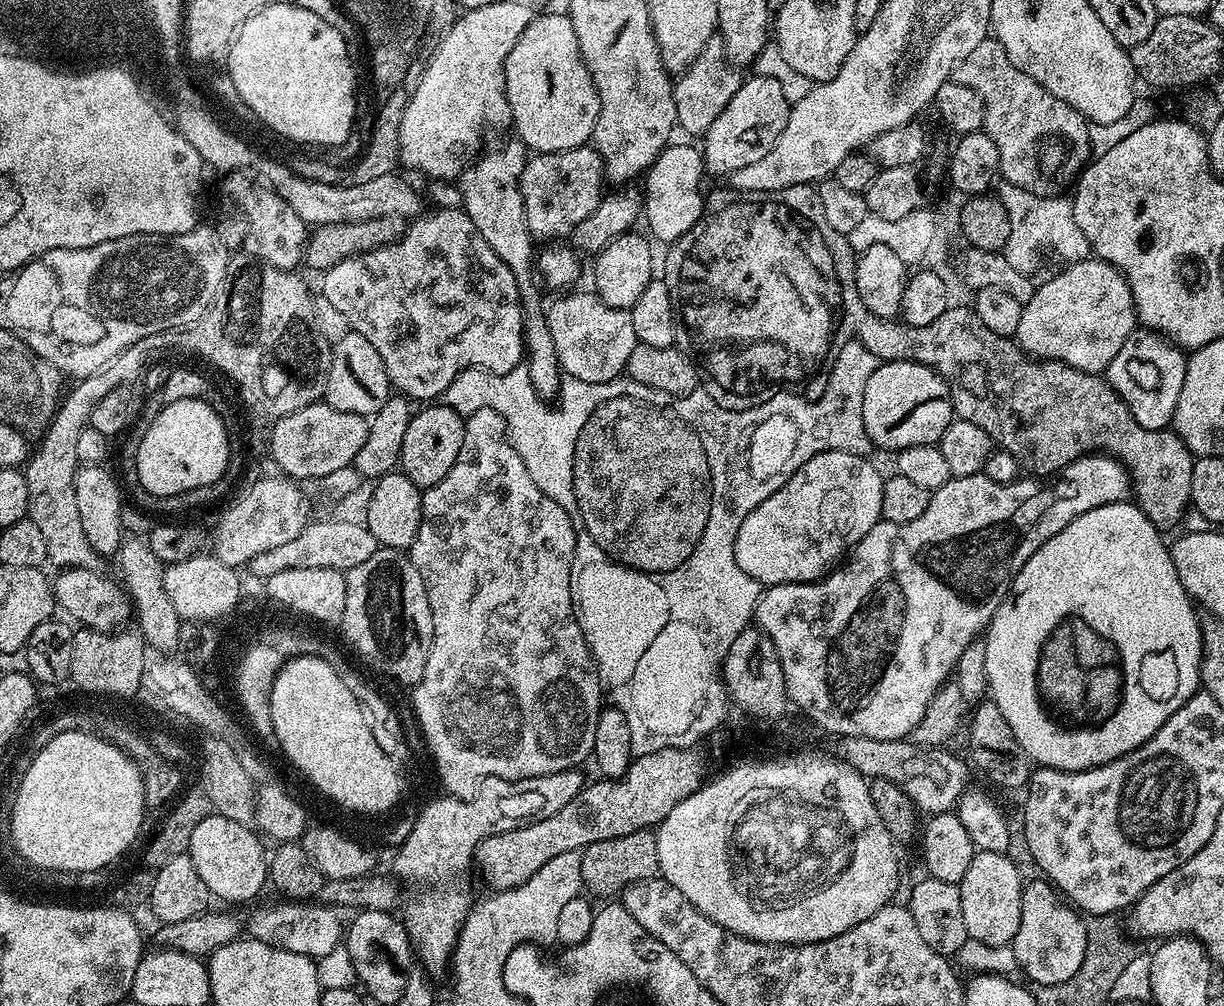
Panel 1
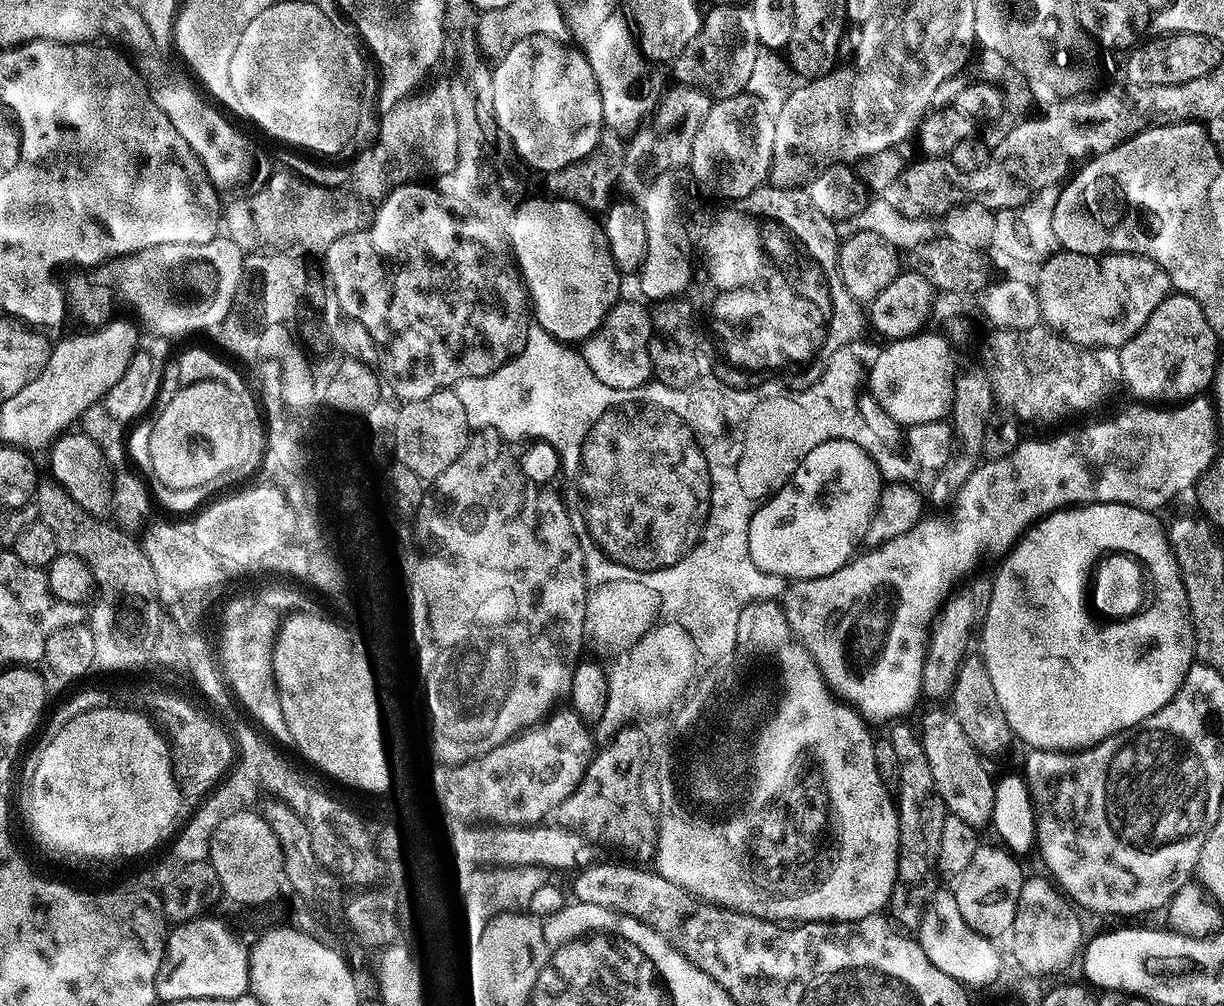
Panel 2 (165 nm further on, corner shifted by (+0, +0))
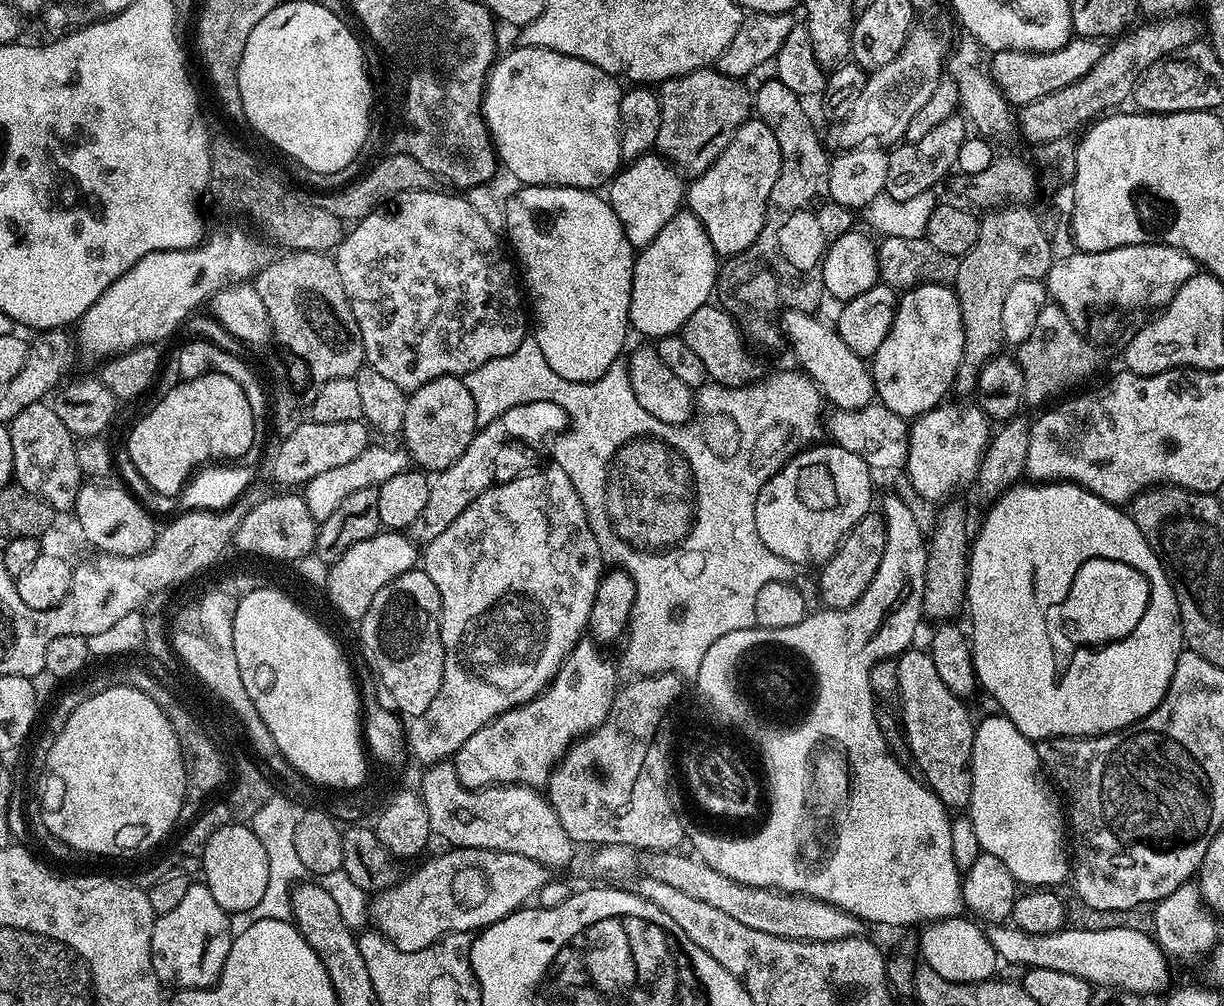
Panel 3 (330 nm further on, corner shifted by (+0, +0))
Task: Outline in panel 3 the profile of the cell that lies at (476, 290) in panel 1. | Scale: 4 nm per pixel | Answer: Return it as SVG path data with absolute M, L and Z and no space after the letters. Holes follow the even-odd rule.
M439 190L431 191L406 191L402 192L395 197L394 203L396 203L396 208L392 208L389 212L380 212L381 210L373 210L368 216L363 217L361 220L355 221L351 225L352 228L347 229L346 235L341 239L340 243L336 245L334 249L334 259L336 265L338 266L338 278L342 278L342 290L346 290L346 298L350 302L350 310L354 310L354 318L358 322L358 330L362 334L362 346L364 347L364 359L366 364L372 367L374 370L378 371L387 380L394 382L395 386L401 388L405 394L411 394L414 390L418 390L418 386L426 386L426 382L430 382L434 378L439 376L459 376L461 378L468 375L468 373L478 370L478 366L482 366L486 362L490 362L494 358L502 358L506 354L514 354L514 350L518 350L518 346L522 346L522 342L526 339L527 330L530 328L530 320L526 315L526 304L520 301L520 292L516 289L516 280L518 284L518 276L514 271L513 261L510 259L509 253L506 251L505 245L502 243L500 245L500 240L498 237L497 229L486 226L486 221L483 220L482 214L478 214L478 210L474 210L474 206L470 206L470 202L463 195L451 196L448 192L438 192Z

